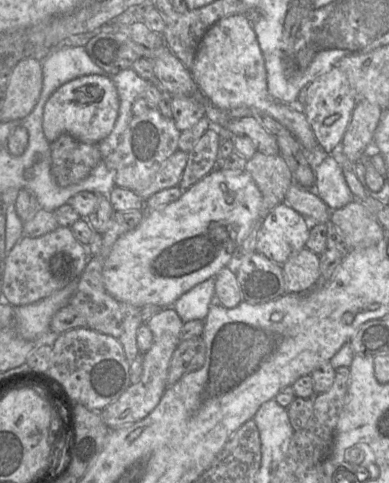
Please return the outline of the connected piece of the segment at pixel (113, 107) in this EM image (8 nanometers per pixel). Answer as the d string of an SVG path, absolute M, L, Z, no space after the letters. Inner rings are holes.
M86 75L60 86L47 100L43 112L43 132L51 144L62 134L70 134L86 143L99 143L115 125L119 112L119 96L111 76Z

